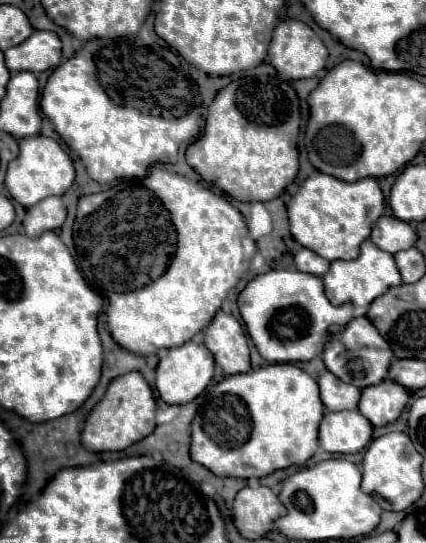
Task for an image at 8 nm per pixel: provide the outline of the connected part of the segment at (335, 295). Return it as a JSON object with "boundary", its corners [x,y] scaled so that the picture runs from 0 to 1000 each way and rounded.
{"boundary":[[[857,442],[847,449],[847,471],[838,479],[786,479],[777,483],[772,501],[758,508],[758,523],[763,523],[763,545],[772,549],[777,560],[796,564],[796,560],[829,560],[833,567],[852,567],[862,571],[862,564],[890,545],[904,541],[913,530],[923,527],[941,527],[941,512],[937,512],[937,497],[927,490],[927,479],[918,468],[890,460],[871,442]]]}

